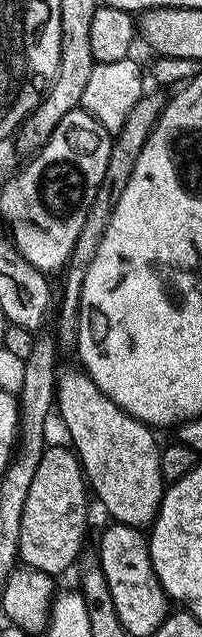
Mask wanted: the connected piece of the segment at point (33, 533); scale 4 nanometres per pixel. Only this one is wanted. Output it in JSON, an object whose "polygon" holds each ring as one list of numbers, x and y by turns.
{"polygon":[[49,444,41,451,41,459,27,491,18,538,20,561,54,576,60,576,80,556,91,509,91,490,81,460,68,445,65,446]]}

